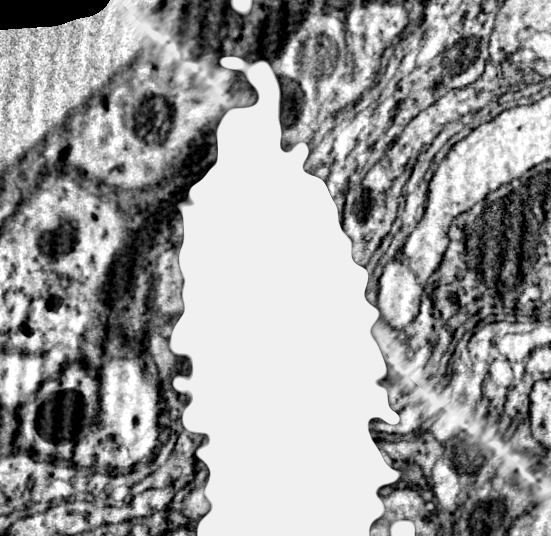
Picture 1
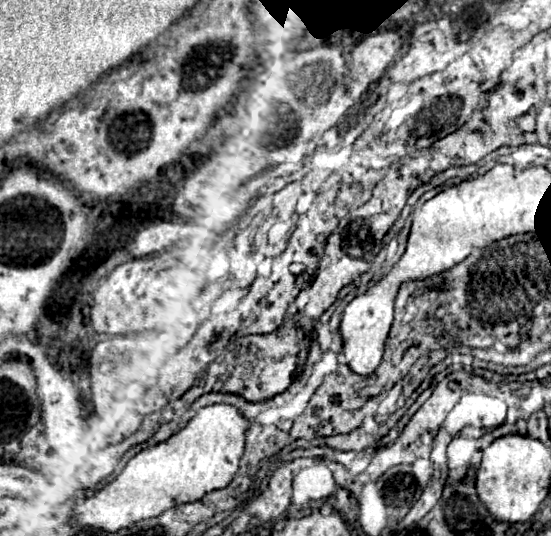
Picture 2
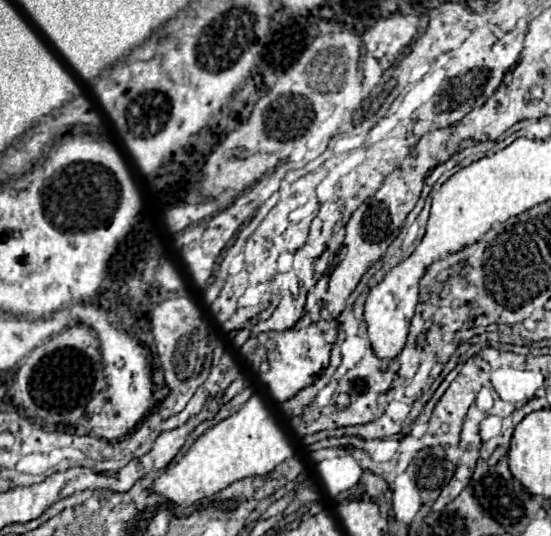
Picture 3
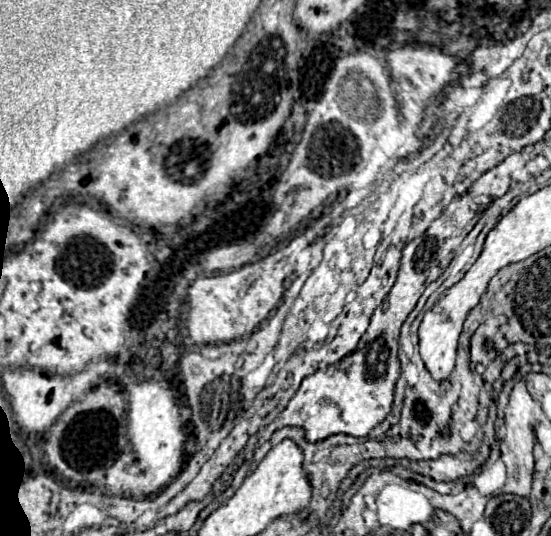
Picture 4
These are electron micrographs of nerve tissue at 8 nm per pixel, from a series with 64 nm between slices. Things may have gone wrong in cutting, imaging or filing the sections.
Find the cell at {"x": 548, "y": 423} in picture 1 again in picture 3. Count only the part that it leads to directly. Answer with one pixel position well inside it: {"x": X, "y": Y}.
{"x": 549, "y": 448}

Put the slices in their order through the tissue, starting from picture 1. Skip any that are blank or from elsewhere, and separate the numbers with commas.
1, 4, 3, 2

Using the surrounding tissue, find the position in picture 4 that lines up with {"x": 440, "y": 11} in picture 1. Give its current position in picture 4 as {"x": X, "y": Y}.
{"x": 500, "y": 66}

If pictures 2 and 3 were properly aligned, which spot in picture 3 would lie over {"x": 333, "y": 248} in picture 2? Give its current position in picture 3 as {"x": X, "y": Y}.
{"x": 354, "y": 233}

